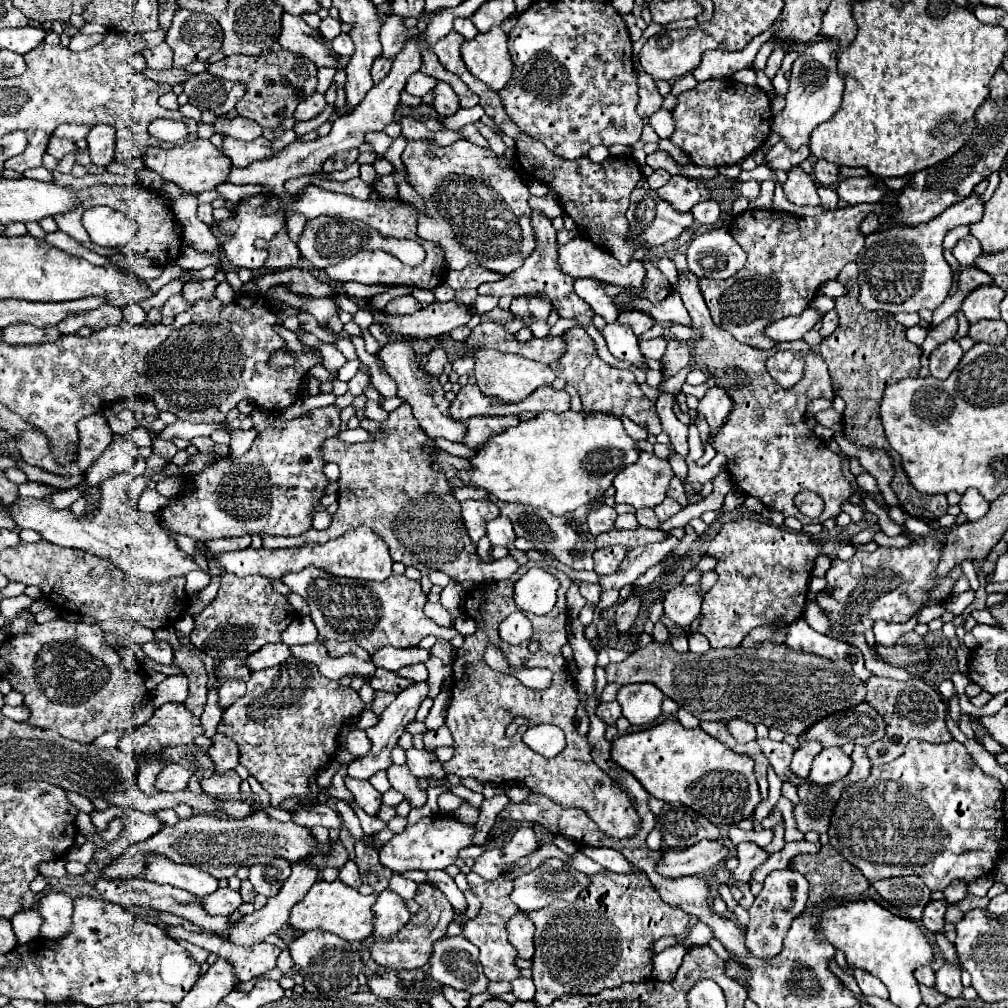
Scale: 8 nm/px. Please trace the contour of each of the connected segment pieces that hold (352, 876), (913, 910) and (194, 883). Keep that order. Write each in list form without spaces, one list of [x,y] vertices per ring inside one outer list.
[[[348,860],[342,868],[340,868],[340,880],[352,888],[360,888],[362,880],[360,880],[360,874],[358,874],[358,868],[354,864],[354,860]]]
[[[918,876],[876,880],[876,882],[872,882],[872,888],[888,904],[896,906],[908,920],[920,920],[922,910],[930,902],[930,890]]]
[[[148,856],[144,878],[158,884],[170,884],[182,888],[194,896],[208,896],[216,892],[218,880],[196,866],[176,864],[166,856]]]

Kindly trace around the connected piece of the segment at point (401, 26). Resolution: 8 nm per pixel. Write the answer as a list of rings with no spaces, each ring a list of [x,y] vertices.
[[[390,16],[380,28],[382,54],[386,58],[394,58],[404,46],[404,40],[412,40],[412,36],[418,36],[418,28],[408,28],[400,16]]]

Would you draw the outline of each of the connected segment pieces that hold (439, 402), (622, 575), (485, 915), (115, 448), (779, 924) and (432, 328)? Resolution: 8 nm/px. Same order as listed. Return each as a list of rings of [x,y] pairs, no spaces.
[[[400,340],[400,342],[388,342],[386,346],[382,346],[376,354],[380,358],[380,362],[384,364],[384,370],[394,378],[396,386],[398,386],[398,396],[404,398],[414,412],[414,418],[418,420],[420,428],[430,436],[430,438],[446,438],[450,442],[462,442],[464,440],[464,432],[466,432],[466,424],[452,420],[450,418],[450,402],[444,398],[444,388],[440,386],[436,376],[428,376],[428,372],[424,372],[424,368],[420,366],[420,362],[416,360],[416,352],[414,348]]]
[[[668,536],[668,540],[630,550],[614,574],[600,576],[600,586],[604,590],[610,590],[610,588],[622,588],[626,584],[632,584],[648,568],[660,564],[676,546],[678,546],[678,538]]]
[[[474,872],[466,874],[466,880],[470,884],[470,890],[480,898],[482,908],[478,918],[470,920],[462,930],[462,934],[480,948],[480,964],[484,968],[484,976],[488,980],[504,980],[504,982],[512,982],[514,978],[520,976],[520,970],[514,966],[516,960],[516,948],[510,944],[508,940],[508,932],[506,932],[506,922],[518,914],[516,904],[512,904],[510,900],[510,892],[512,892],[512,882],[502,882],[502,878],[494,880],[494,882],[486,882],[484,878],[476,876]]]
[[[114,434],[114,442],[90,466],[90,470],[86,474],[86,482],[90,486],[100,486],[100,482],[104,482],[106,478],[128,472],[134,462],[134,456],[136,456],[134,442],[126,440],[124,434]]]
[[[786,868],[786,870],[776,870],[766,876],[762,892],[754,898],[754,904],[750,906],[750,924],[746,932],[746,948],[752,952],[752,956],[760,960],[770,960],[782,952],[782,942],[784,936],[796,916],[800,916],[806,908],[808,900],[808,880],[800,876],[798,872]]]
[[[450,300],[446,304],[434,302],[408,316],[384,314],[390,330],[406,338],[432,338],[448,334],[450,330],[468,324],[470,316],[470,306],[462,302],[458,304],[456,300]]]

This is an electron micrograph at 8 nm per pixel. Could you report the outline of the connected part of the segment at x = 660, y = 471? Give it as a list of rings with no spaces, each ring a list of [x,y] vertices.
[[[640,452],[636,464],[626,466],[616,478],[616,502],[638,508],[654,508],[666,498],[666,488],[674,472],[668,460]]]

